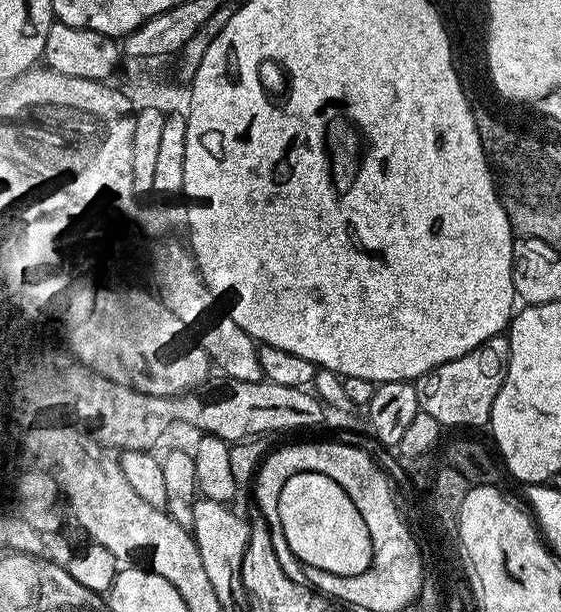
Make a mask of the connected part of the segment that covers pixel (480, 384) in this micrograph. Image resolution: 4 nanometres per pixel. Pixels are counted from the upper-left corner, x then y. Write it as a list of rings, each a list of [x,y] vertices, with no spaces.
[[[502,335],[492,337],[479,347],[467,351],[451,363],[443,363],[432,369],[416,382],[421,412],[431,415],[442,427],[449,425],[482,425],[488,426],[489,416],[495,403],[495,395],[503,387],[509,376],[509,338]]]

